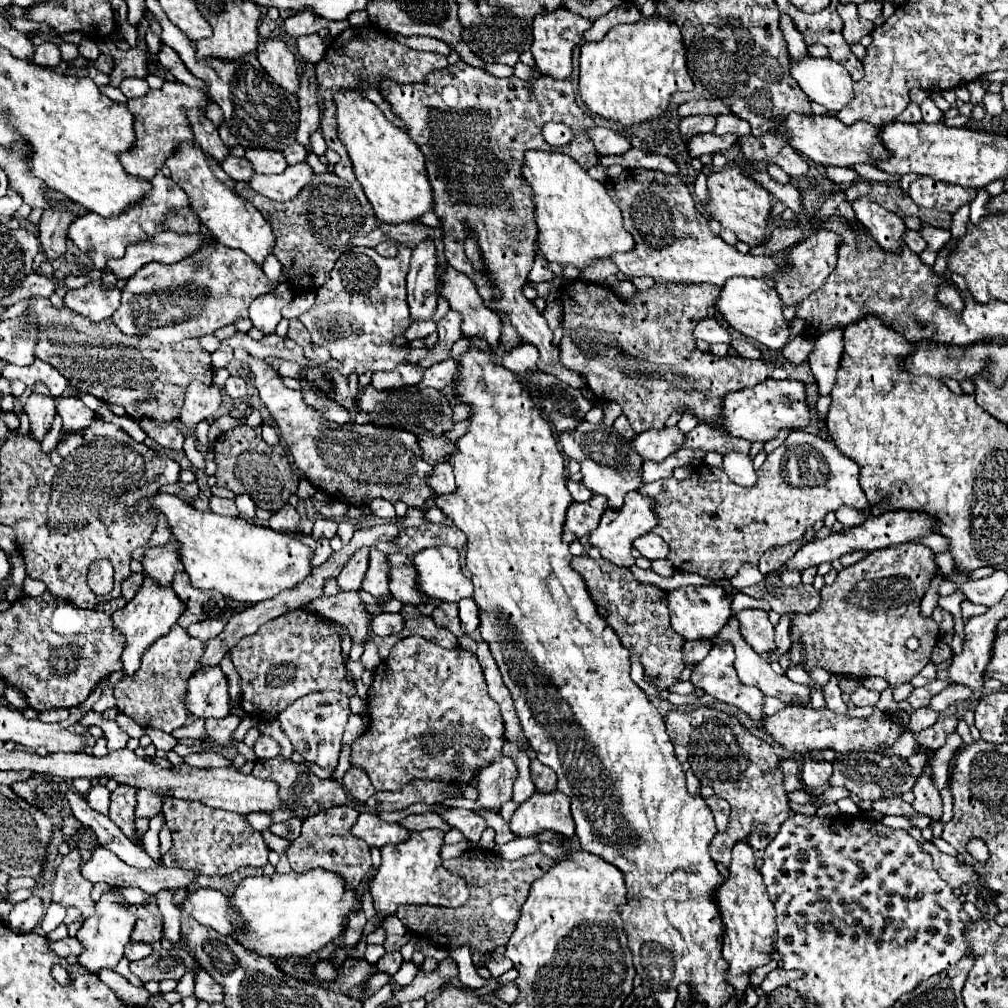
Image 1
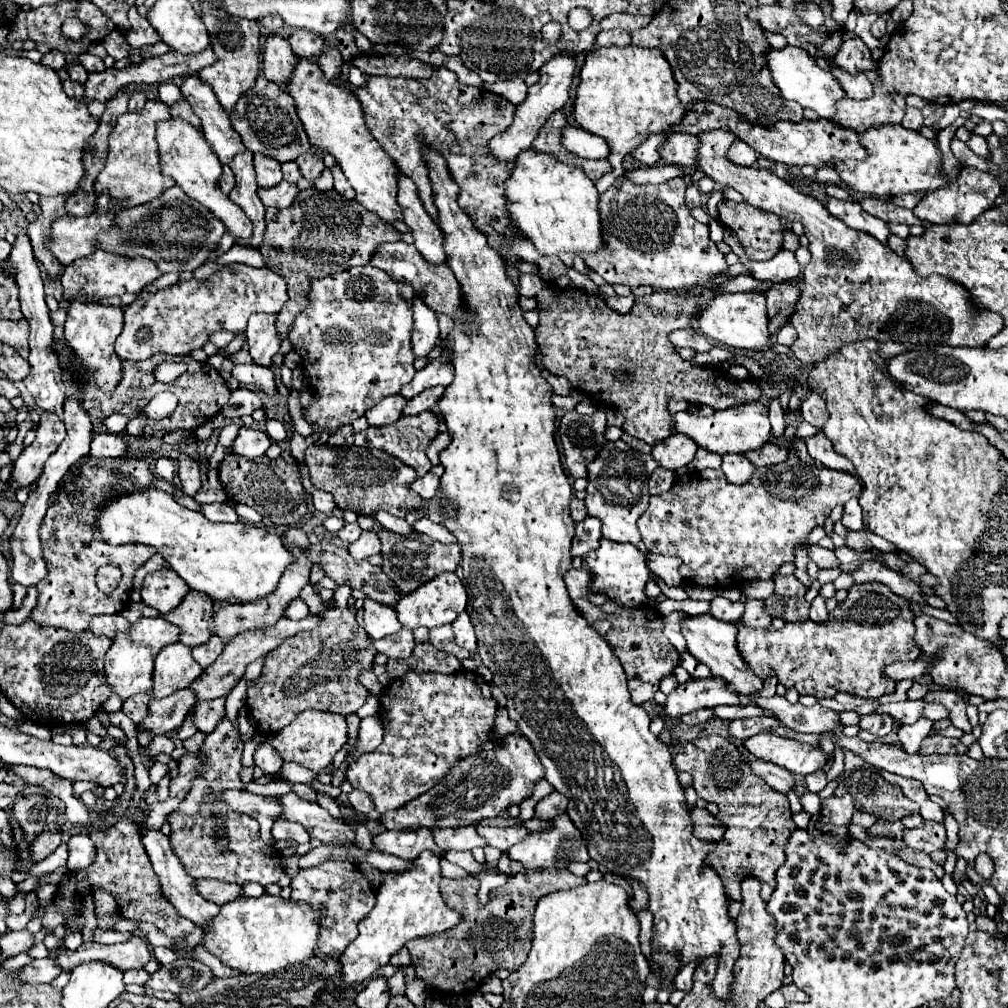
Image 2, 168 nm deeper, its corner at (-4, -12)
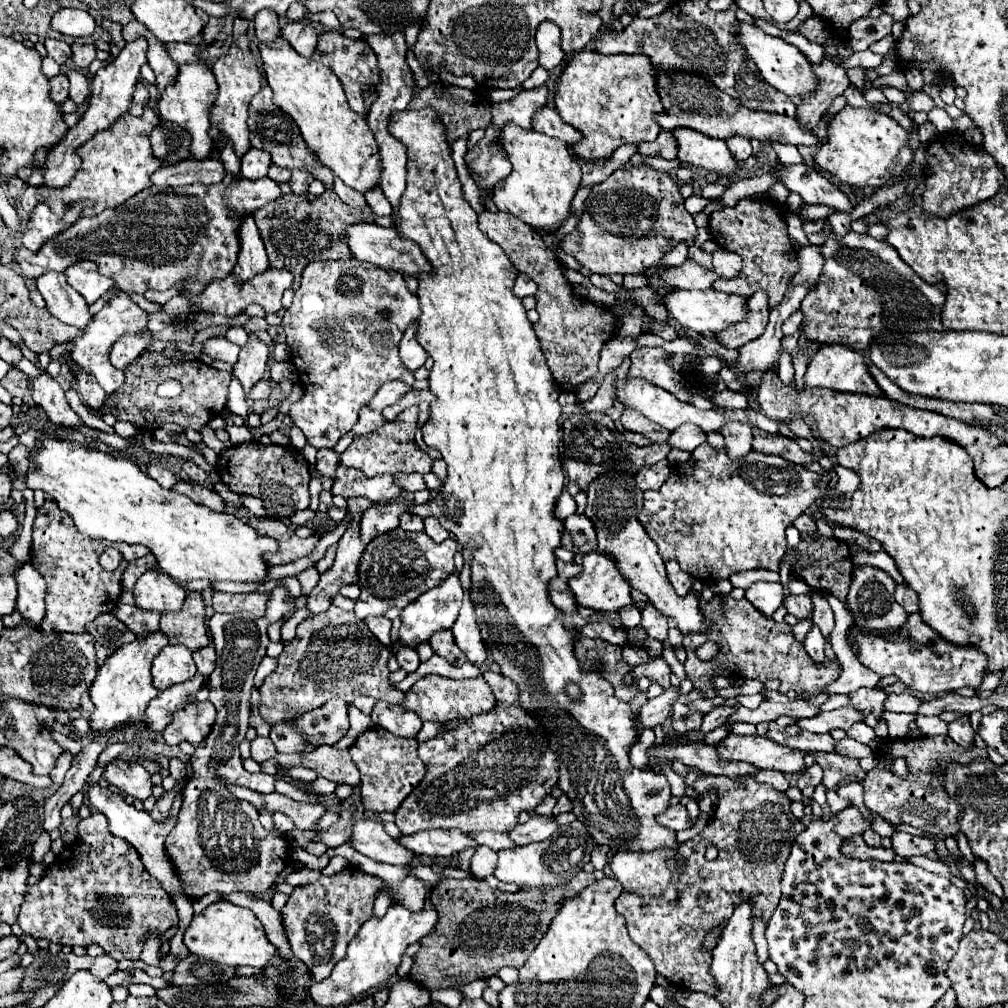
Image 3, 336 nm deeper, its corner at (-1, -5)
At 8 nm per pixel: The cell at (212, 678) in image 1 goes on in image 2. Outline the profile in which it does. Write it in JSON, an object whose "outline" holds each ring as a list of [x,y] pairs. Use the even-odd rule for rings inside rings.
{"outline":[[[212,699],[212,701],[202,701],[196,705],[194,711],[194,723],[198,731],[210,733],[218,725],[218,721],[224,717],[224,699]]]}

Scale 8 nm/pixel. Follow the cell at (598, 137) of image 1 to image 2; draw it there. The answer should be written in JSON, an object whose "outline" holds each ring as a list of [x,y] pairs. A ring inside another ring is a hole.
{"outline":[[[566,125],[566,131],[562,131],[562,145],[576,157],[606,159],[610,155],[608,143],[602,137],[592,135],[588,131],[572,127],[572,125]]]}

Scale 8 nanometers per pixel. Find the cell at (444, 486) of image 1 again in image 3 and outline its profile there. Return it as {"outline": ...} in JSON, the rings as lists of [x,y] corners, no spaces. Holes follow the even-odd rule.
{"outline":[[[411,474],[411,476],[395,476],[395,484],[399,488],[405,488],[407,492],[417,492],[417,490],[427,490],[427,484],[421,474]]]}

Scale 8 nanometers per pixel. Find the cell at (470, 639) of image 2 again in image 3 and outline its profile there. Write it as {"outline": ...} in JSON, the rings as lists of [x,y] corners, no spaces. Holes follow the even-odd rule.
{"outline":[[[463,548],[462,555],[464,558],[463,570],[459,573],[459,579],[463,587],[464,596],[461,606],[461,612],[459,612],[459,618],[455,620],[451,632],[455,636],[455,644],[467,654],[467,660],[471,664],[481,664],[485,662],[487,658],[487,650],[485,650],[485,644],[479,636],[479,626],[477,626],[477,620],[475,620],[475,612],[473,612],[473,602],[471,602],[469,596],[469,588],[471,587],[471,562],[473,555],[469,550]]]}

